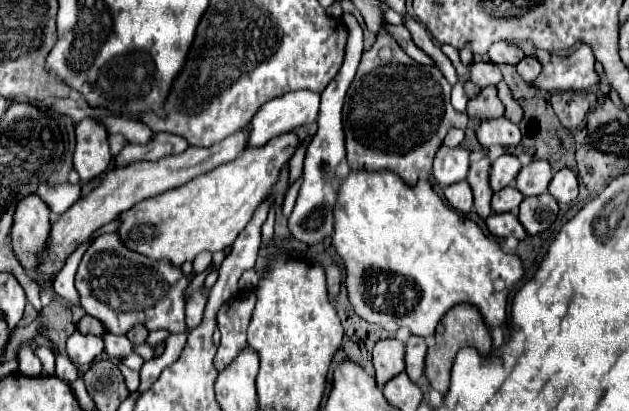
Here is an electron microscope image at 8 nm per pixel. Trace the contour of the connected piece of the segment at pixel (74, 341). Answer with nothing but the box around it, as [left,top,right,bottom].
[66,332,104,366]

